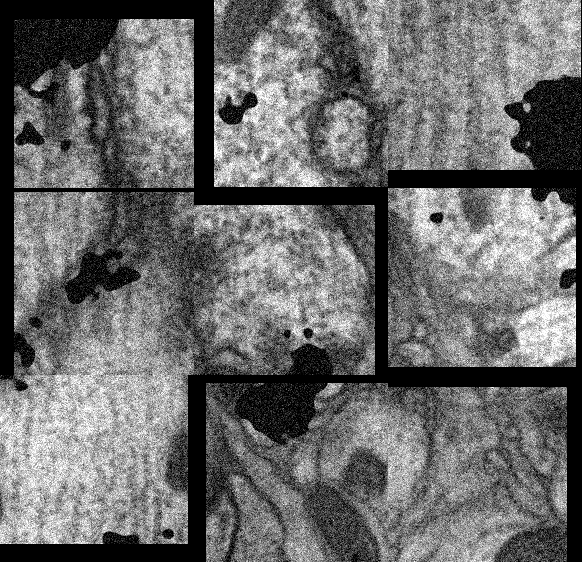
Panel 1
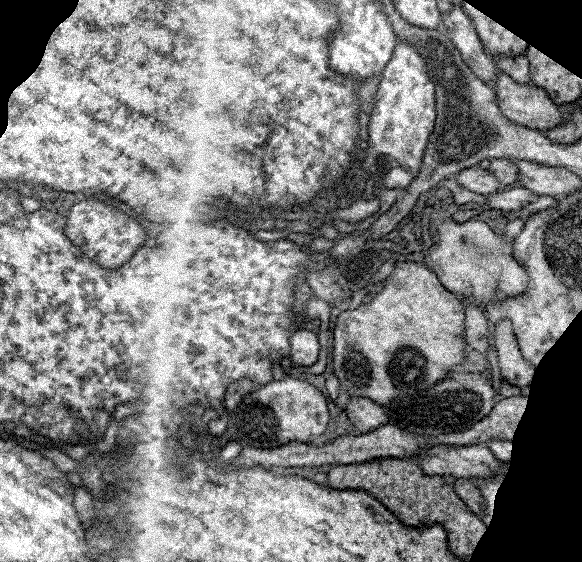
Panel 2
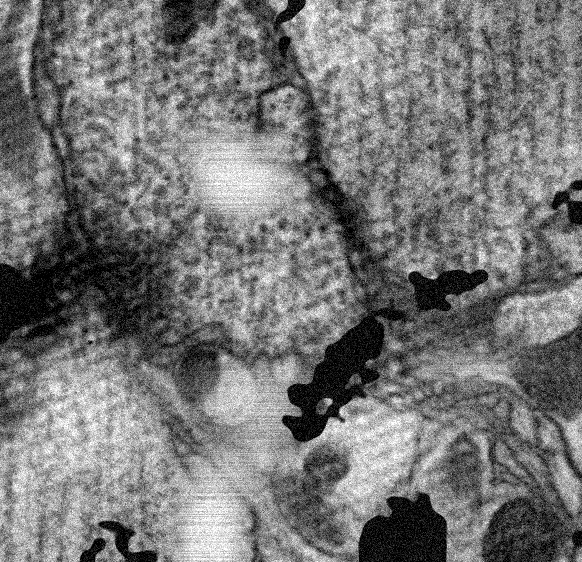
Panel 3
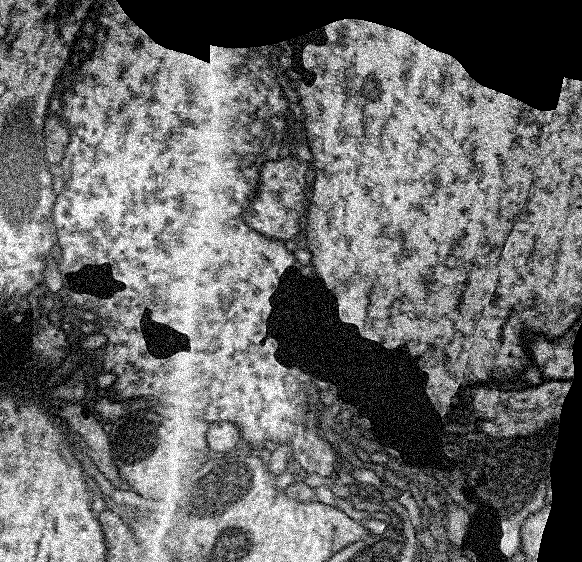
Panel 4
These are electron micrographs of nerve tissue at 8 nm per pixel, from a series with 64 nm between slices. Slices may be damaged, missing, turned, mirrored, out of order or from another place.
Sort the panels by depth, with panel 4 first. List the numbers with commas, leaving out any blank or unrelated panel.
4, 3, 2, 1

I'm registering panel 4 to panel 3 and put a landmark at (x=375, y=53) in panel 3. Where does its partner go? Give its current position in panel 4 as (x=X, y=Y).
(x=388, y=149)

